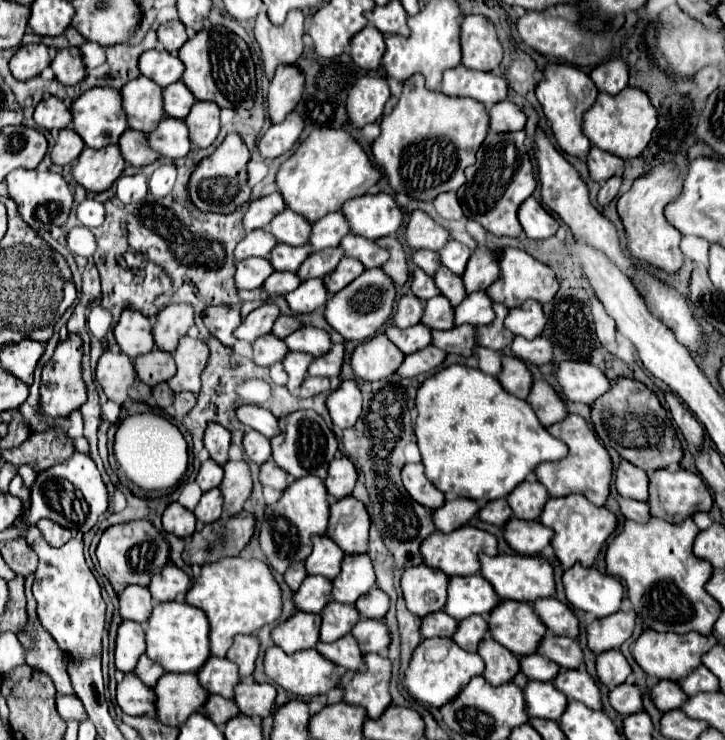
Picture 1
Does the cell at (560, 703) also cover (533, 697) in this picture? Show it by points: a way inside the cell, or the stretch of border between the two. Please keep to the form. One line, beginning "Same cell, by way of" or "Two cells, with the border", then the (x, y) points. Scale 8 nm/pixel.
Same cell, by way of (546, 705)

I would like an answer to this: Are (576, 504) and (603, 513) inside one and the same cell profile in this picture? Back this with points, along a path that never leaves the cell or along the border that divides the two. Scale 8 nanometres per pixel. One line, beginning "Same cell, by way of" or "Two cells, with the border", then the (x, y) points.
Same cell, by way of (590, 509)

